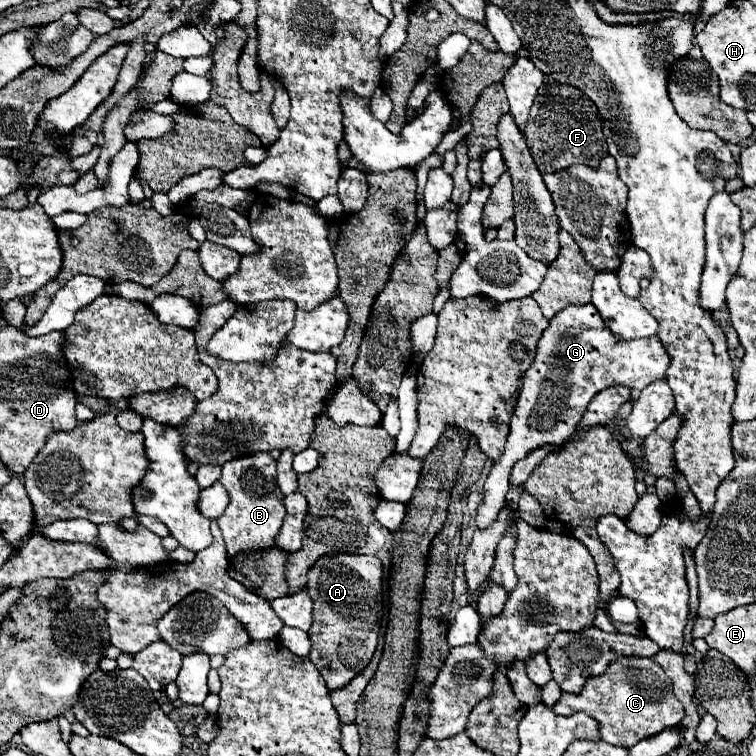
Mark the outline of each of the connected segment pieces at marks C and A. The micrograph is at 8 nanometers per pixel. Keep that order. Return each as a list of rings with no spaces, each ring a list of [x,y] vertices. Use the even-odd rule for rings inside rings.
[[[621,657],[611,663],[603,675],[591,677],[579,695],[563,693],[559,703],[551,709],[557,715],[585,711],[599,723],[601,739],[621,747],[633,747],[641,739],[677,727],[685,717],[683,703],[673,695],[671,679],[665,675],[661,665],[649,657]]]
[[[329,553],[313,563],[307,575],[309,595],[313,599],[313,625],[311,637],[311,663],[323,675],[327,689],[341,689],[359,671],[363,671],[377,647],[377,635],[383,617],[381,597],[383,565],[377,557]]]

